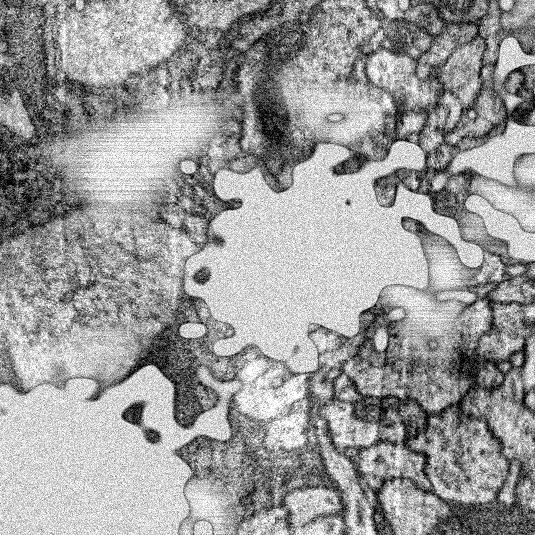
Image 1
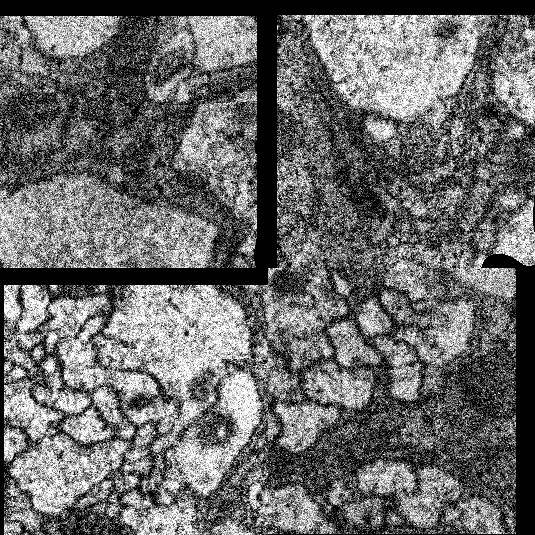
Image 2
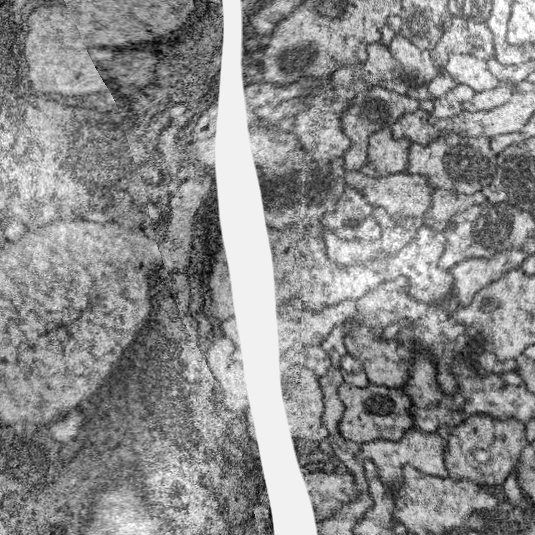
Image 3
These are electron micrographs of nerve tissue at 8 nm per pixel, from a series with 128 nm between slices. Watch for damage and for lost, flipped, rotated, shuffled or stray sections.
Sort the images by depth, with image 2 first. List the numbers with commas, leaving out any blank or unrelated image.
2, 1, 3

